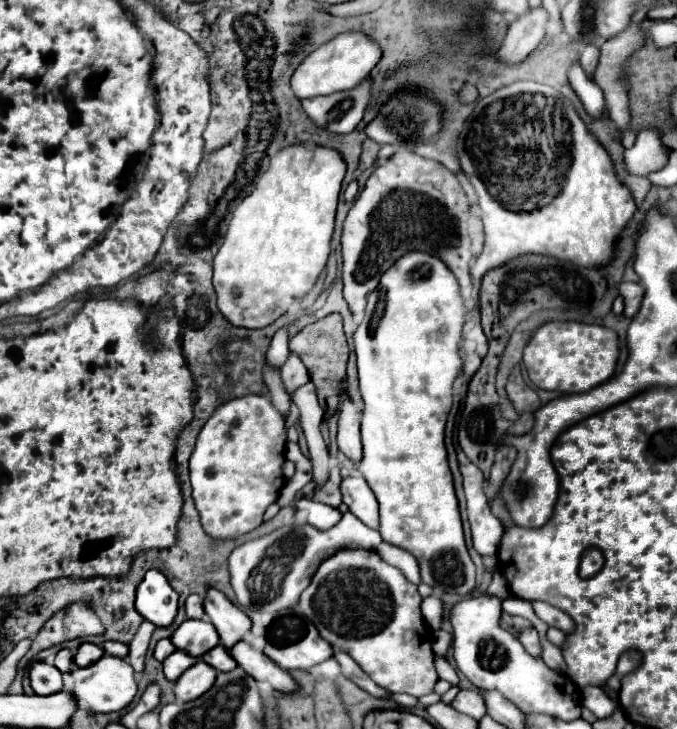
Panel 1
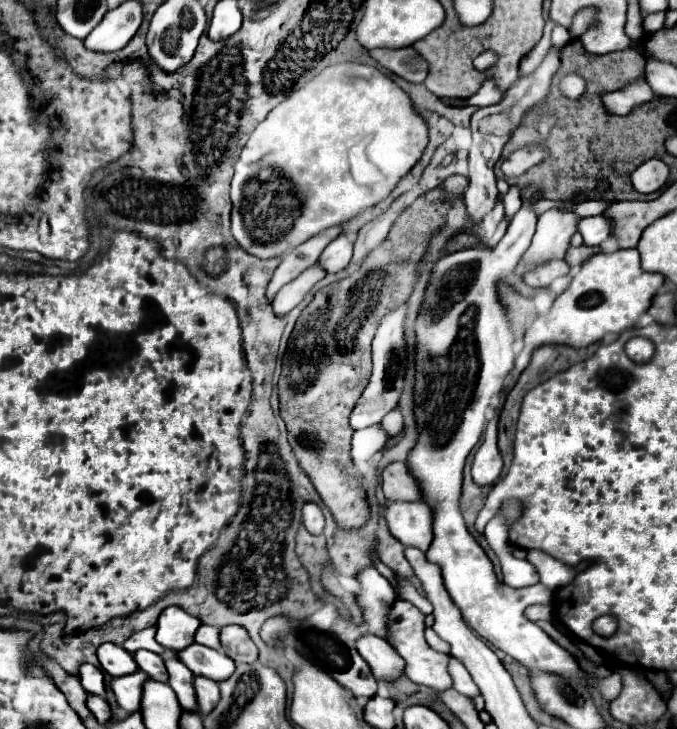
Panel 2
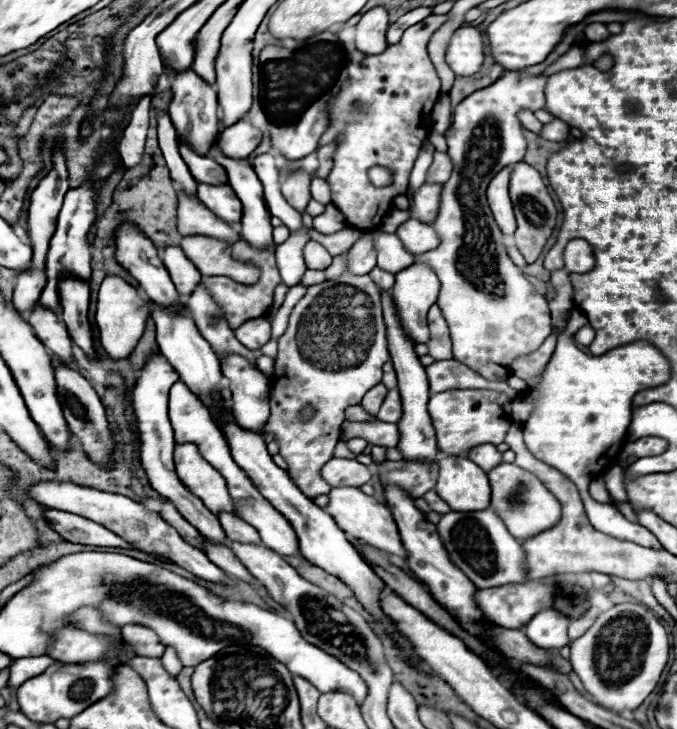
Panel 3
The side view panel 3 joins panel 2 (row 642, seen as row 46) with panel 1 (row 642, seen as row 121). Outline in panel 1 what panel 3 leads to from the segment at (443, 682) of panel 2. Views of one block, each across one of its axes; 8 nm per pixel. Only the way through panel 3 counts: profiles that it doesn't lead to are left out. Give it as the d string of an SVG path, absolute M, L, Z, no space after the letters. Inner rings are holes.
M340 550L320 564L310 586L300 596L300 612L314 622L324 640L328 640L336 650L350 654L378 686L394 694L406 692L420 698L434 692L434 684L438 682L434 652L430 648L430 630L424 624L420 602L422 596L418 594L416 584L408 582L400 570L386 564L376 552Z

